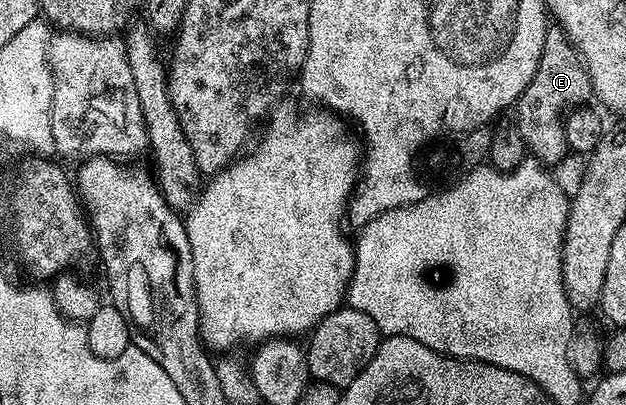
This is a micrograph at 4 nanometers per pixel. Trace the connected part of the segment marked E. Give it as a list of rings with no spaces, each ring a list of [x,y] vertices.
[[[550,26],[547,37],[543,37],[543,53],[539,53],[535,77],[531,77],[531,85],[523,89],[515,104],[515,126],[525,143],[526,152],[538,163],[554,165],[559,162],[567,155],[563,116],[575,107],[586,106],[593,98],[591,77],[581,62],[580,53],[574,49],[573,42],[560,27]]]

